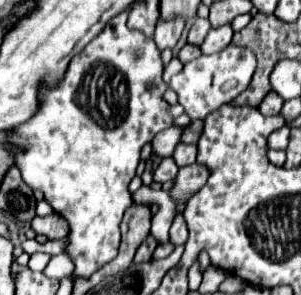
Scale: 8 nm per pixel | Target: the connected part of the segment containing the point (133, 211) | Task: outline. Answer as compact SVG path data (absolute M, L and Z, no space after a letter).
M132 204L128 212L124 214L124 220L120 224L122 230L122 244L116 260L108 262L104 268L98 270L98 276L110 276L116 272L122 272L132 264L132 258L136 254L136 248L142 244L142 240L150 234L150 220L152 212L148 204Z

